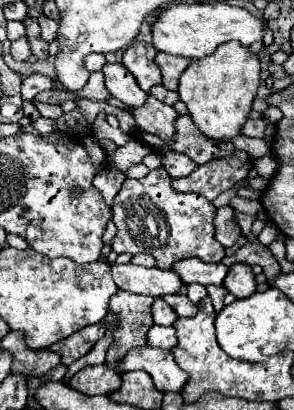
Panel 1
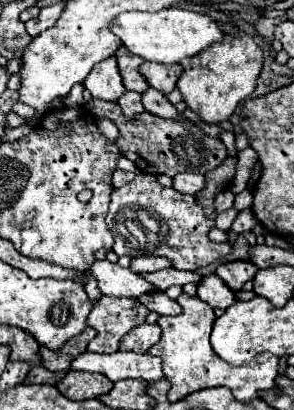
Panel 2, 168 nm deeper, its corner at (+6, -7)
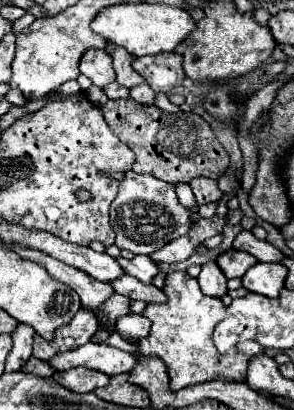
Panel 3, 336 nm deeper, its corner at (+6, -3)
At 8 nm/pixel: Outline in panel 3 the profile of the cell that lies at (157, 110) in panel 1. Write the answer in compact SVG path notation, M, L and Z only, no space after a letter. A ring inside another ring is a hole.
M116 81L110 83L110 85L104 89L104 93L108 95L108 99L128 99L128 97L130 97L130 89L120 87Z

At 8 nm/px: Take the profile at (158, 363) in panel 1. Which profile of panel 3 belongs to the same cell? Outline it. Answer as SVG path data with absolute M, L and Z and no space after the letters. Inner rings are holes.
M86 343L84 347L78 347L68 353L58 353L50 365L56 371L62 369L74 369L74 367L88 367L88 369L98 369L106 375L118 375L118 373L128 373L138 365L138 357L132 353L126 353L122 349L110 347L110 345L96 345L96 343Z

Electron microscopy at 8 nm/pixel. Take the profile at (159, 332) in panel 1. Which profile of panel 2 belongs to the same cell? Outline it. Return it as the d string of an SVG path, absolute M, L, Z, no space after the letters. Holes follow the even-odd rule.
M142 323L142 325L134 327L134 331L128 331L122 337L120 351L146 353L158 341L160 341L160 327L158 325L150 325L150 323Z

